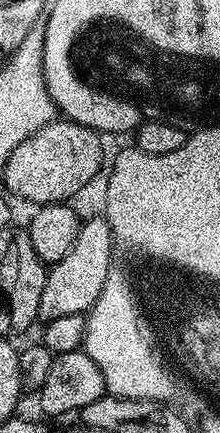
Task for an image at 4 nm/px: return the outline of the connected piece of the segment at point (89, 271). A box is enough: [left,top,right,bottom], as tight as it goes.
[39,217,113,320]

